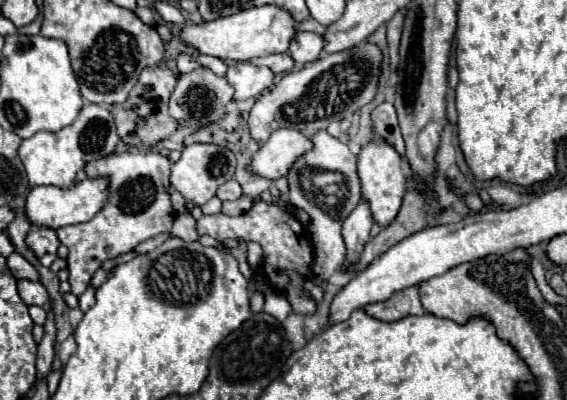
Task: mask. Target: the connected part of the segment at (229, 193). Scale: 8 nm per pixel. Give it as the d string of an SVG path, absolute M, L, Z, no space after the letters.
M229 180L229 182L225 182L225 184L217 190L217 196L219 196L221 200L237 200L241 194L243 194L243 192L241 192L241 186L239 186L237 180Z

